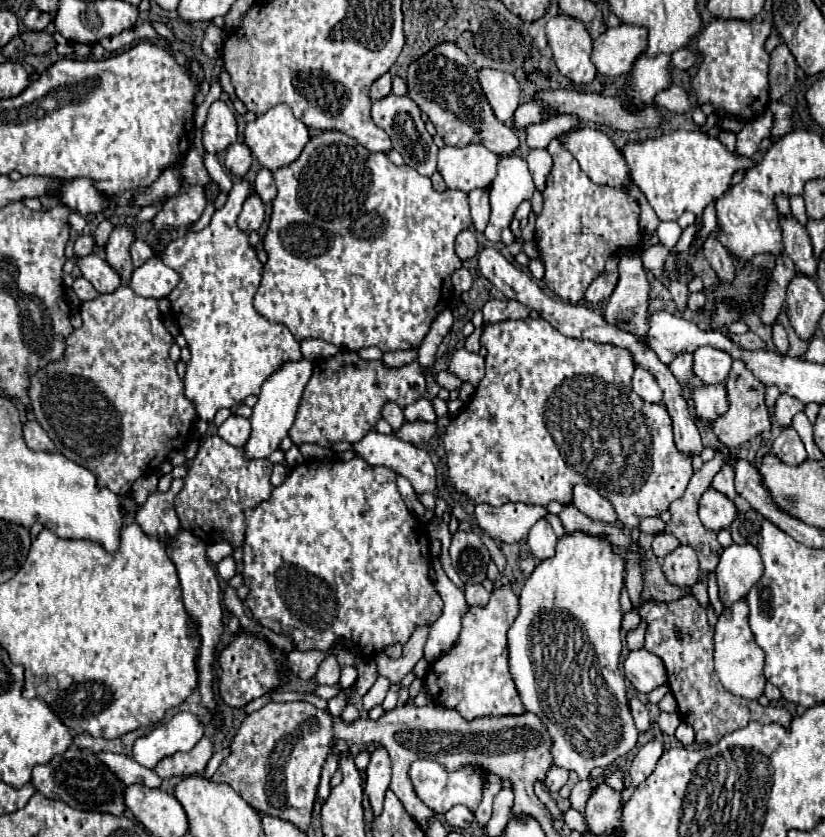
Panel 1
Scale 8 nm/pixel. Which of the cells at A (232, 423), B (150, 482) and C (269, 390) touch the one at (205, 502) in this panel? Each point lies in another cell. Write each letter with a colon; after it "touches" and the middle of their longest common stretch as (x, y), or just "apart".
A: touches (227, 441)
B: apart
C: touches (251, 459)

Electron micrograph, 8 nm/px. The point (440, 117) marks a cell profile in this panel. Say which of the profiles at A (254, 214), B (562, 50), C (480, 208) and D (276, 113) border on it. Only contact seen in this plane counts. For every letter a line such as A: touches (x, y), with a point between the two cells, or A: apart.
A: apart
B: apart
C: apart
D: apart

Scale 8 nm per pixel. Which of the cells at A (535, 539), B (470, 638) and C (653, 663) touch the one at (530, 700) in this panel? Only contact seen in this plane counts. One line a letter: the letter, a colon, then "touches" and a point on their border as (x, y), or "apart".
A: touches (554, 552)
B: touches (508, 658)
C: touches (625, 679)

